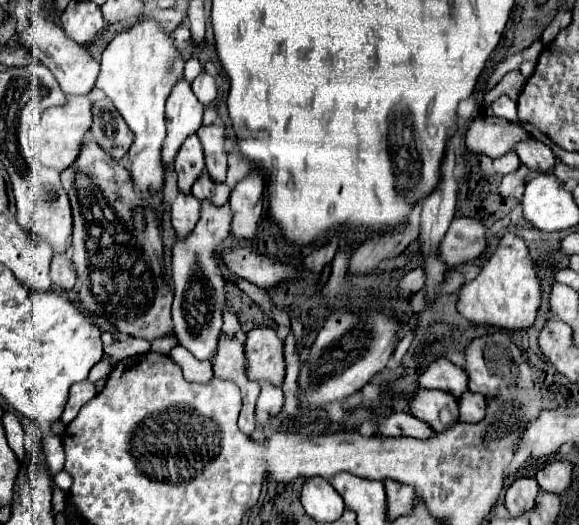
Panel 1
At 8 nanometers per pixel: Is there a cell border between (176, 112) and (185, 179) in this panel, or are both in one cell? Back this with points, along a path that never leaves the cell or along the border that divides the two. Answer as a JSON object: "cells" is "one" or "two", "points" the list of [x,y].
{"cells":"two","points":[[172,169],[175,158],[181,146],[186,142],[186,139],[193,134],[197,135]]}

